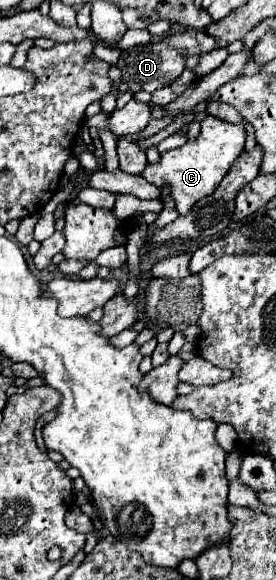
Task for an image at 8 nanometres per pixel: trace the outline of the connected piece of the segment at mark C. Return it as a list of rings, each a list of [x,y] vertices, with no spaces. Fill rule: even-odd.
[[[206,116],[202,120],[202,130],[196,140],[188,140],[180,148],[162,152],[158,164],[146,164],[142,178],[158,186],[160,190],[168,186],[176,212],[184,216],[200,198],[214,192],[218,182],[224,178],[226,170],[230,170],[230,164],[234,162],[234,158],[242,154],[244,140],[246,140],[246,130],[242,124],[230,124],[214,116]]]

